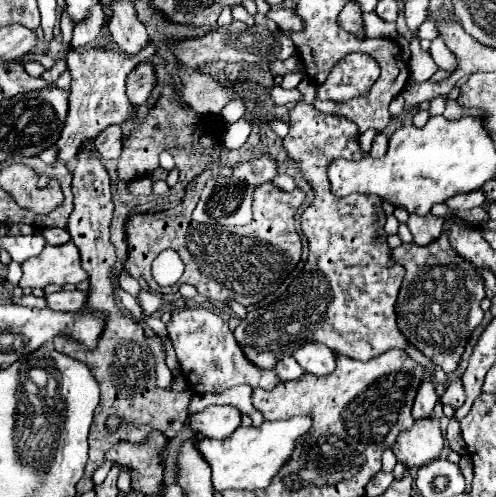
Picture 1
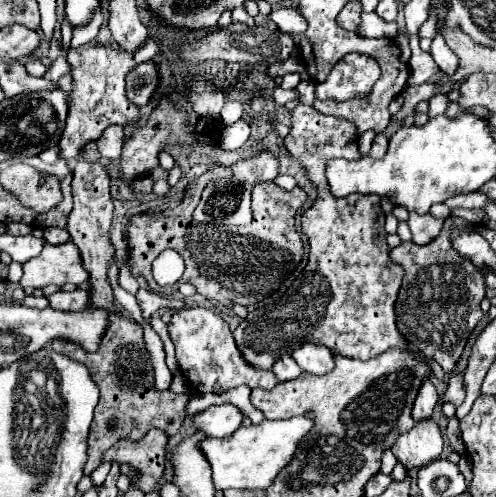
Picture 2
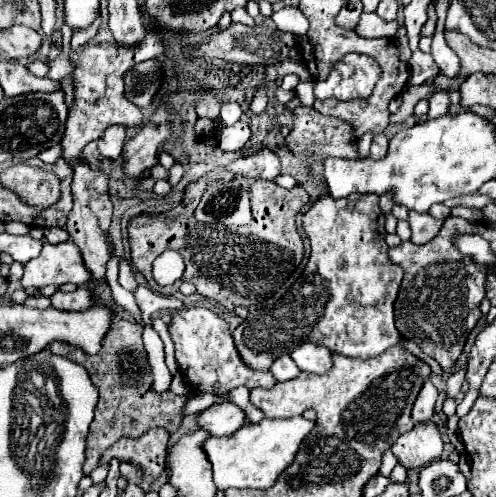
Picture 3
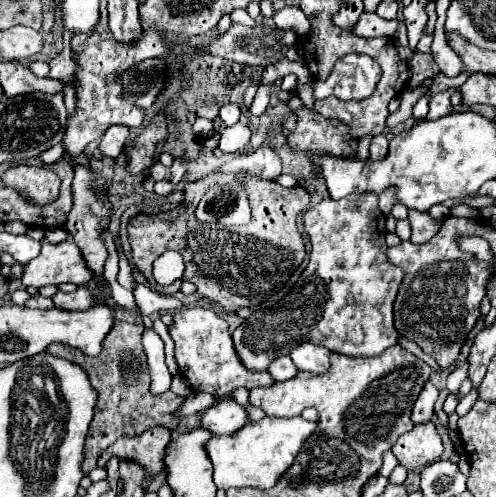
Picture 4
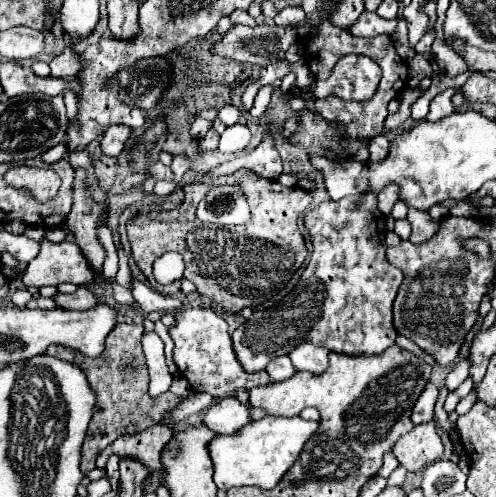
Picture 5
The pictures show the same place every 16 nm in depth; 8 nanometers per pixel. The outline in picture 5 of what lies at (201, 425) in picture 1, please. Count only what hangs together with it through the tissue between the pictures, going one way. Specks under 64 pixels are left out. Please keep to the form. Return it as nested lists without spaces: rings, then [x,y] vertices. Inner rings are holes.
[[[222,398],[220,402],[206,410],[206,416],[202,420],[202,424],[208,426],[218,436],[238,432],[248,422],[250,422],[248,404],[240,404],[236,398]]]

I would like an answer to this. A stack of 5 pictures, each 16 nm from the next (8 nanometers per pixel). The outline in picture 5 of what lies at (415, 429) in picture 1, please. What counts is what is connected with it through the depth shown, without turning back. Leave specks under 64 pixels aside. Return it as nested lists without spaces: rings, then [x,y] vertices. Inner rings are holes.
[[[426,422],[426,424],[414,426],[408,434],[400,436],[400,440],[394,444],[392,452],[408,472],[418,472],[424,466],[438,460],[442,456],[444,448],[442,448],[442,440],[436,432],[436,424]]]

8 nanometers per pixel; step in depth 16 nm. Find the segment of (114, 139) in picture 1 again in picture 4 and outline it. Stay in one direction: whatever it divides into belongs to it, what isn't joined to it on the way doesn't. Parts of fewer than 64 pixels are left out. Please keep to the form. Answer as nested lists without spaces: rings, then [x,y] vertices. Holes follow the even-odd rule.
[[[110,126],[102,140],[98,142],[98,148],[102,152],[102,156],[108,156],[108,158],[118,158],[120,152],[122,152],[122,146],[126,144],[128,140],[128,128],[126,126]]]

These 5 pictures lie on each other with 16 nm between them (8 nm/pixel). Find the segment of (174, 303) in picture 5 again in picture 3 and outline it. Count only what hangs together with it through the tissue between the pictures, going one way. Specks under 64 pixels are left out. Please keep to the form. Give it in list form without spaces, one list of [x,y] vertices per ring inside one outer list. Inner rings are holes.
[[[140,286],[134,296],[136,296],[136,302],[138,302],[140,310],[142,310],[143,322],[147,326],[151,326],[150,316],[154,312],[164,310],[164,308],[168,308],[168,310],[174,312],[174,310],[180,310],[184,307],[182,301],[176,300],[176,298],[168,298],[168,296],[162,296],[162,294],[156,294],[156,292],[152,292],[150,288],[144,288],[144,286]]]

